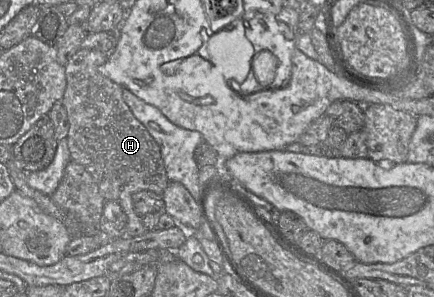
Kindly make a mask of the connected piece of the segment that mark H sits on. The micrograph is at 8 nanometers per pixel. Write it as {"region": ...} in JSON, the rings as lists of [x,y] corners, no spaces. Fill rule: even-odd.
{"region":[[[80,48],[65,66],[66,89],[62,102],[66,108],[70,123],[67,135],[71,159],[82,165],[92,176],[99,192],[105,201],[117,202],[127,216],[126,236],[143,235],[146,230],[140,217],[134,210],[132,195],[135,192],[147,190],[162,196],[169,184],[161,150],[144,125],[139,122],[123,99],[123,87],[105,77],[99,72],[99,67],[105,64],[109,53],[98,50]]]}

